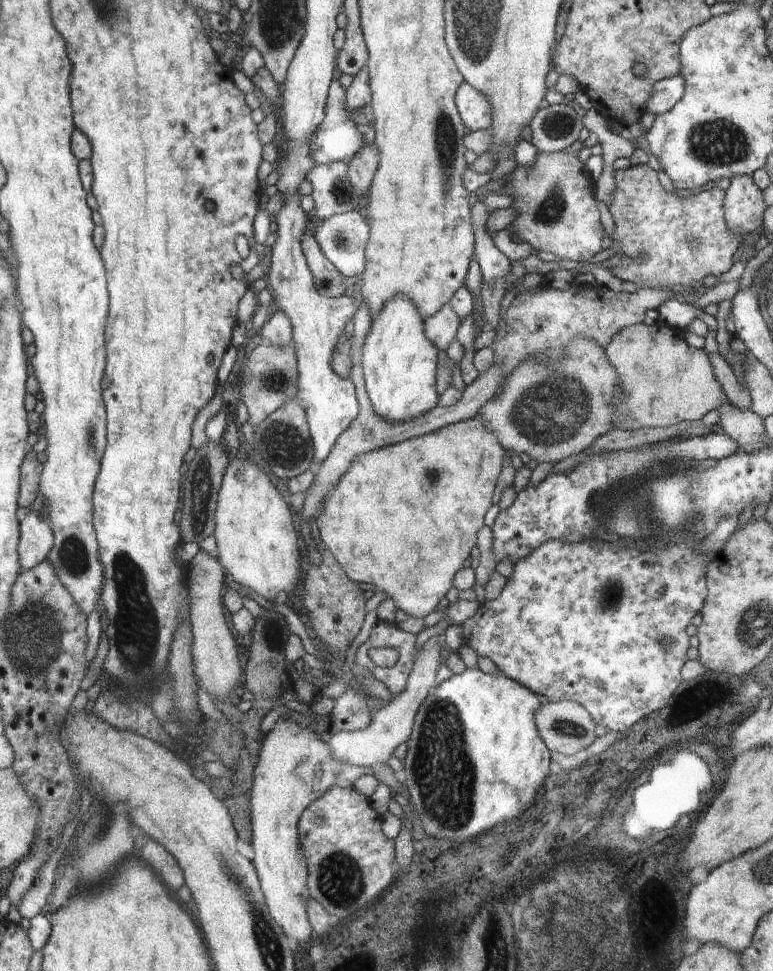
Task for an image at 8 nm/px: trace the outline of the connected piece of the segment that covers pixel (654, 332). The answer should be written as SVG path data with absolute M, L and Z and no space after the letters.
M658 318L651 325L624 327L612 337L605 350L619 373L625 398L617 405L621 412L617 428L666 428L682 421L698 421L710 410L729 402L716 378L708 350L692 347L684 331L672 326L672 322Z

